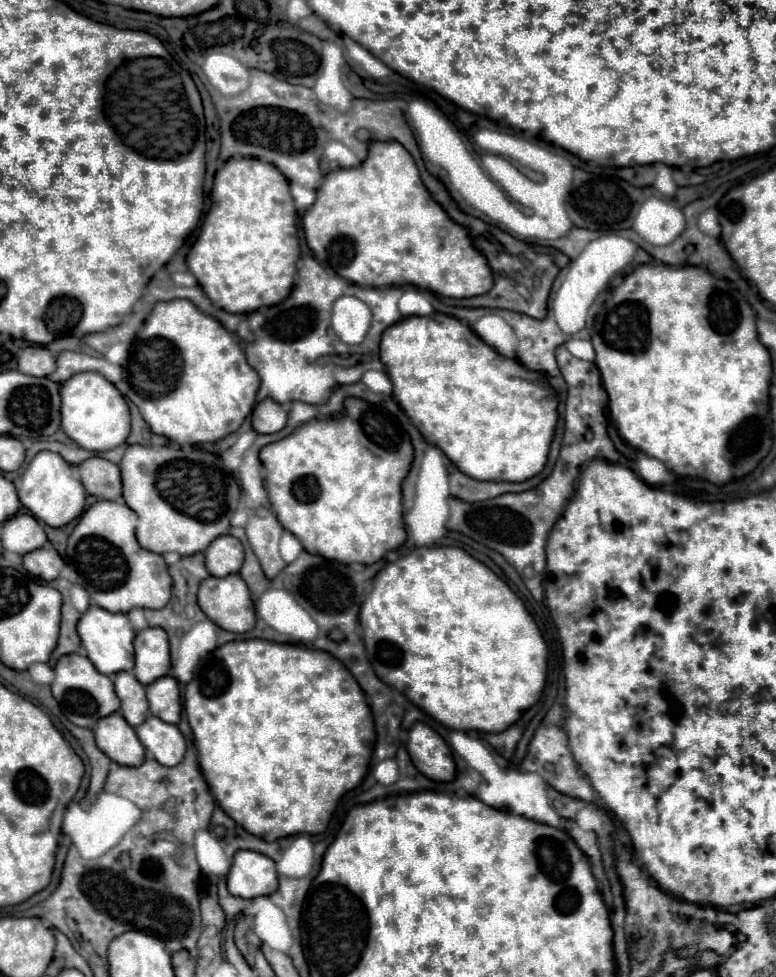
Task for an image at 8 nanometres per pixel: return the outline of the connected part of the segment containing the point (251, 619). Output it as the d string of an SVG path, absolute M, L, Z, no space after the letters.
M240 574L224 578L208 576L198 590L202 612L220 628L242 634L254 628L256 612L250 590Z

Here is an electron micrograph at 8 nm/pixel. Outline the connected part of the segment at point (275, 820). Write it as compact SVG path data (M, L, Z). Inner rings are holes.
M260 638L226 642L198 664L184 696L200 768L210 792L236 824L266 842L292 834L324 832L342 794L359 786L368 773L376 742L372 710L356 678L324 650Z

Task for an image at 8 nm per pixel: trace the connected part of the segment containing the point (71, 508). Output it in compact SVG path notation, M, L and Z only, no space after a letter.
M38 452L32 462L26 466L20 486L18 486L20 502L42 522L46 522L52 528L64 526L78 518L84 512L86 504L86 490L80 486L80 480L76 478L72 466L56 452Z

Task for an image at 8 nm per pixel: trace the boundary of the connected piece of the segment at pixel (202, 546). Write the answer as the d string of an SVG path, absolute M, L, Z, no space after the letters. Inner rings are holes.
M128 446L120 470L122 470L122 484L124 484L124 500L126 504L138 514L136 538L142 548L166 554L176 552L182 556L190 556L196 552L204 552L208 544L226 534L230 530L230 518L234 516L240 500L240 486L234 476L220 466L220 458L200 448L172 448L172 446Z

